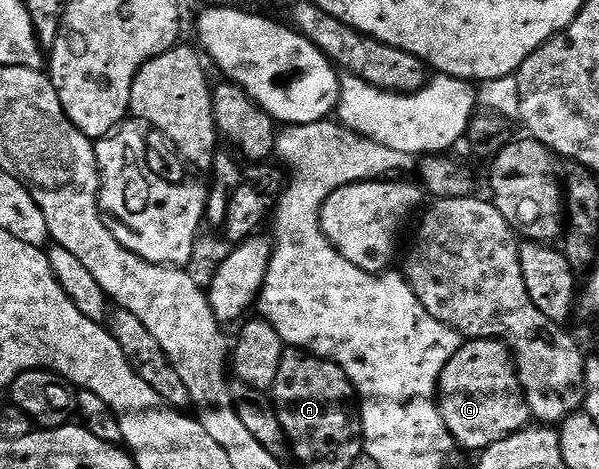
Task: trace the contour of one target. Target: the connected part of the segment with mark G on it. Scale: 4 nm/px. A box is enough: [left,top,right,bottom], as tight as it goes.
[437,338,531,452]

